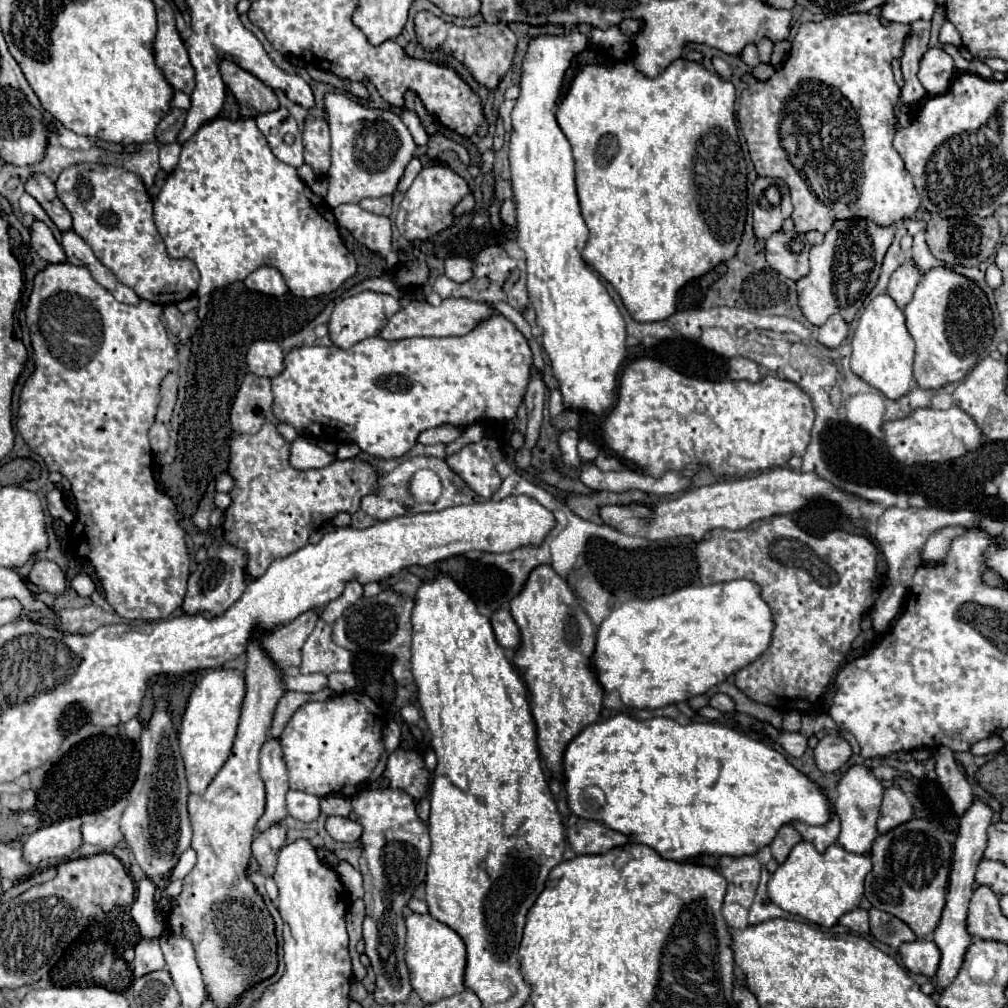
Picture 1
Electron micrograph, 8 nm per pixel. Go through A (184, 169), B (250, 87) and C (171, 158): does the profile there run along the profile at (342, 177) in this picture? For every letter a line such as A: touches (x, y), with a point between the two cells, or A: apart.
A: touches (327, 203)
B: apart
C: apart

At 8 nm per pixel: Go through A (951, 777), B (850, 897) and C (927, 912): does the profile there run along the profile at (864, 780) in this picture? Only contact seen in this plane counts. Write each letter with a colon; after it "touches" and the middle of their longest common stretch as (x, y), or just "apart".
A: apart
B: touches (851, 852)
C: touches (872, 844)

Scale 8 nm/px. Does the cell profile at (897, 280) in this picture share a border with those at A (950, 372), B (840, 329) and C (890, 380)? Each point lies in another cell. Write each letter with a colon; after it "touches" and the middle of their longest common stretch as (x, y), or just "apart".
A: touches (914, 292)
B: apart
C: touches (893, 299)

